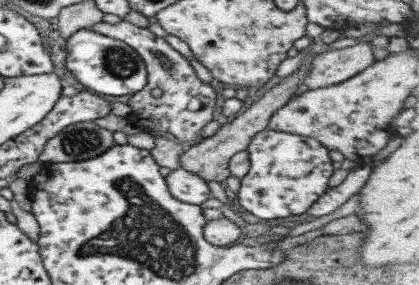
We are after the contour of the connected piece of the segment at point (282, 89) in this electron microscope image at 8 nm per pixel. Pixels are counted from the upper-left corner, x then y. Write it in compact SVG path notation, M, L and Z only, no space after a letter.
M311 64L309 66L301 66L297 72L293 72L287 77L287 79L283 78L281 83L278 83L268 91L264 92L262 96L255 97L254 103L245 110L241 116L237 116L237 118L234 118L229 124L221 126L219 131L217 131L216 134L213 134L213 136L203 138L201 142L188 146L181 155L180 167L200 176L207 182L219 182L224 184L226 178L230 176L230 170L228 167L230 158L234 154L237 154L237 152L247 149L255 134L268 129L271 116L277 112L278 108L285 106L285 104L294 97L293 94L295 94L295 92L299 91L303 79L308 73L309 67L311 67Z

